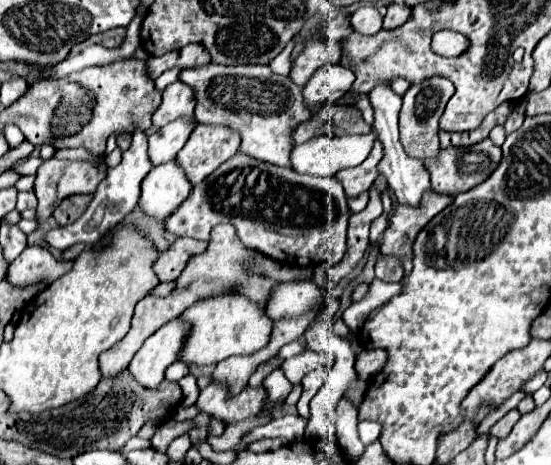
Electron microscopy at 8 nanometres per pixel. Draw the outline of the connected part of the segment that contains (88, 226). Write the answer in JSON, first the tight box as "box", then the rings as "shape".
{"box":[45,130,153,250],"shape":[[[135,130],[131,148],[127,152],[123,152],[123,160],[119,166],[107,170],[107,176],[99,182],[99,186],[93,194],[93,200],[87,206],[87,210],[83,212],[83,216],[69,226],[49,230],[45,234],[45,242],[49,242],[49,246],[59,248],[59,250],[67,250],[79,242],[99,242],[137,206],[137,200],[141,194],[141,180],[147,176],[147,172],[151,168],[153,166],[151,166],[149,156],[147,156],[147,136],[143,130]]]}

